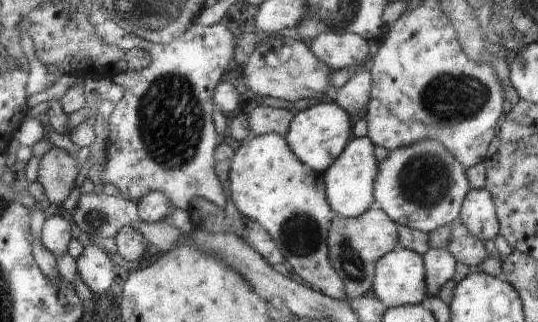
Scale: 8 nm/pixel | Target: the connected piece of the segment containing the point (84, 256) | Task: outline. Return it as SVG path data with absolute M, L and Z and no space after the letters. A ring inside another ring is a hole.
M87 245L77 258L77 273L92 292L108 293L114 282L112 259L96 245Z

